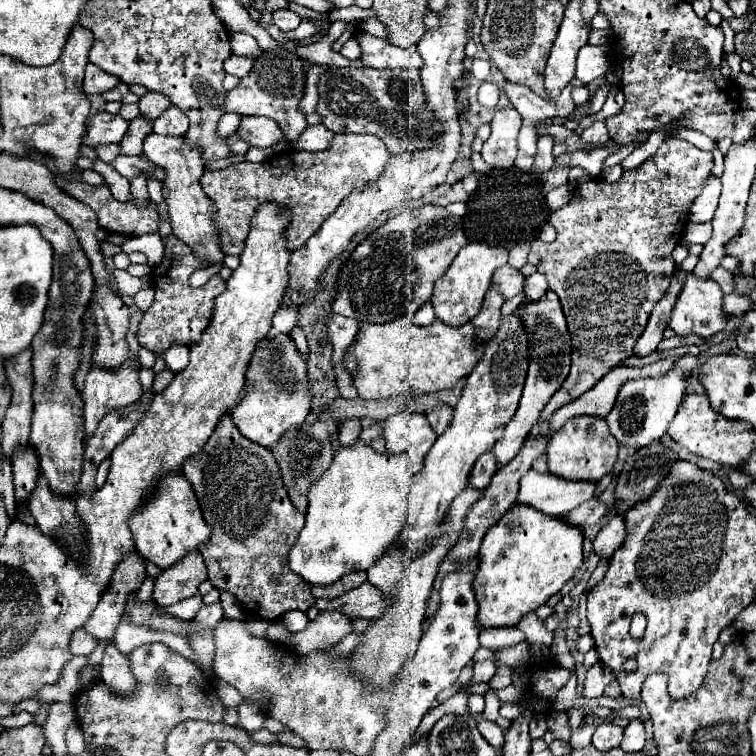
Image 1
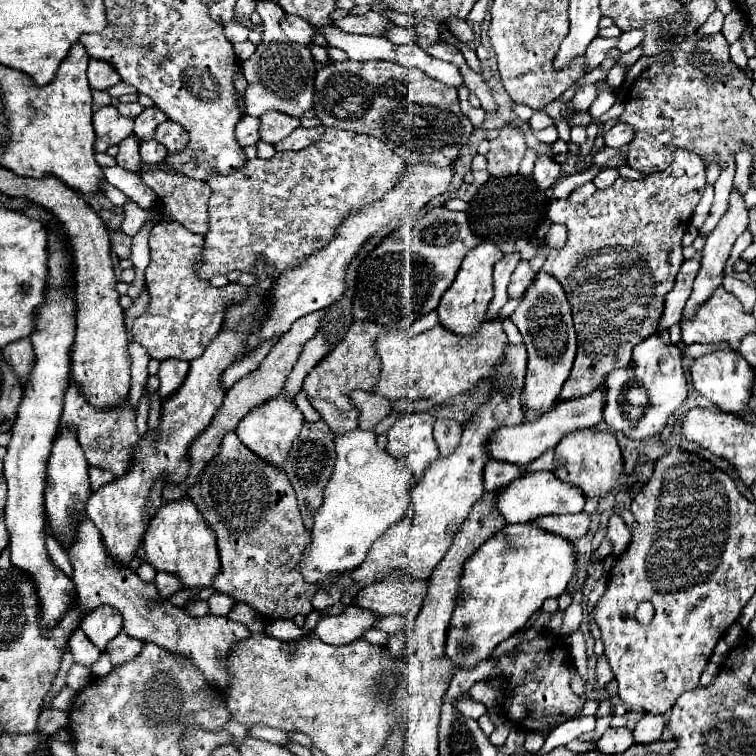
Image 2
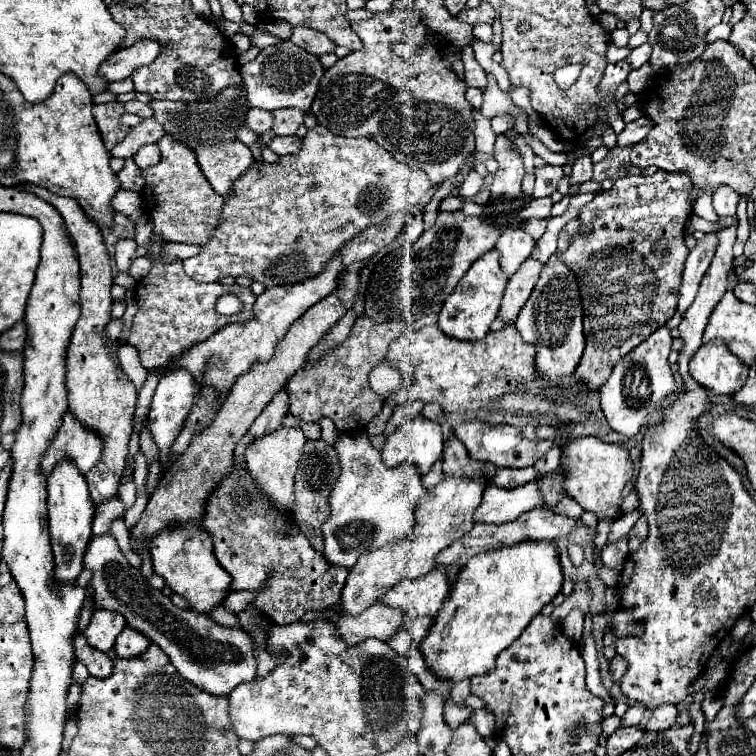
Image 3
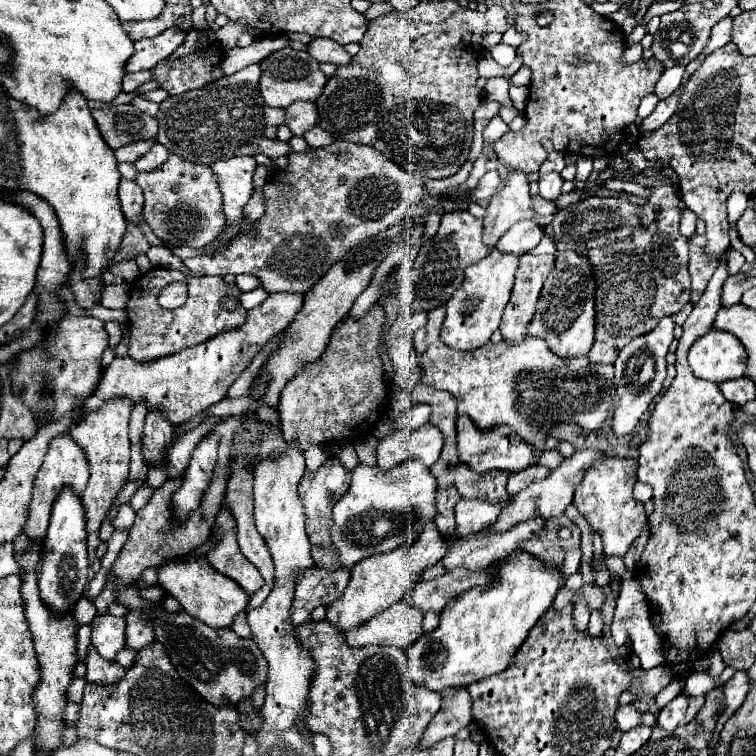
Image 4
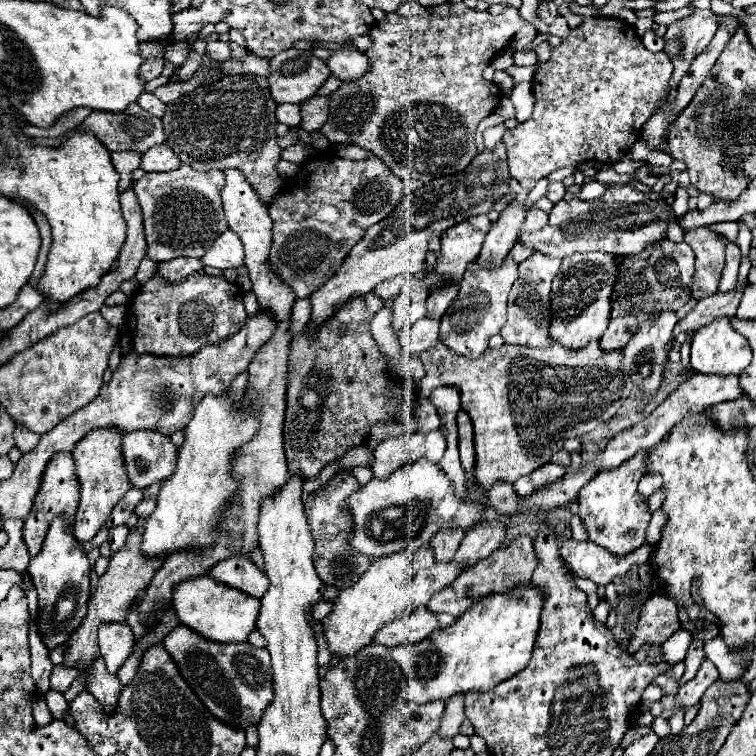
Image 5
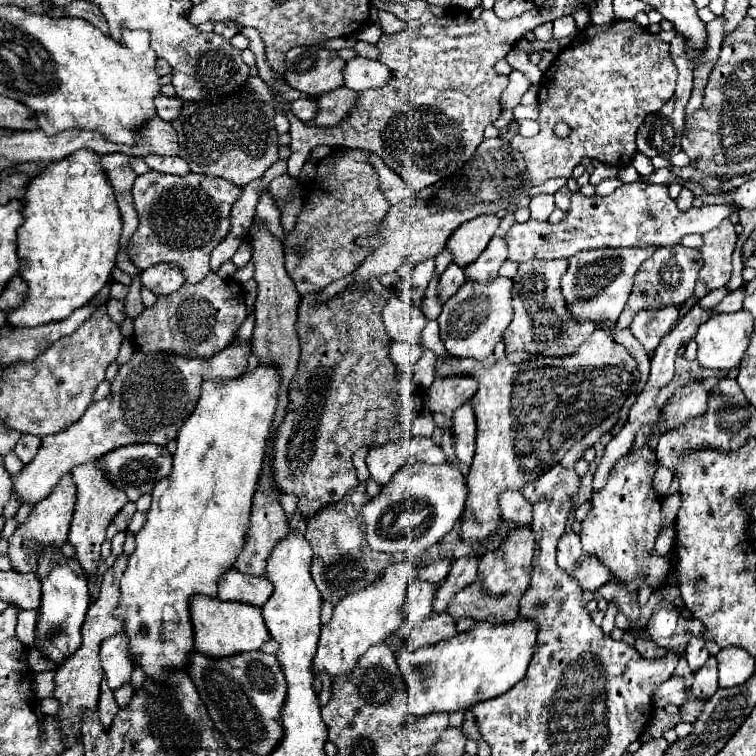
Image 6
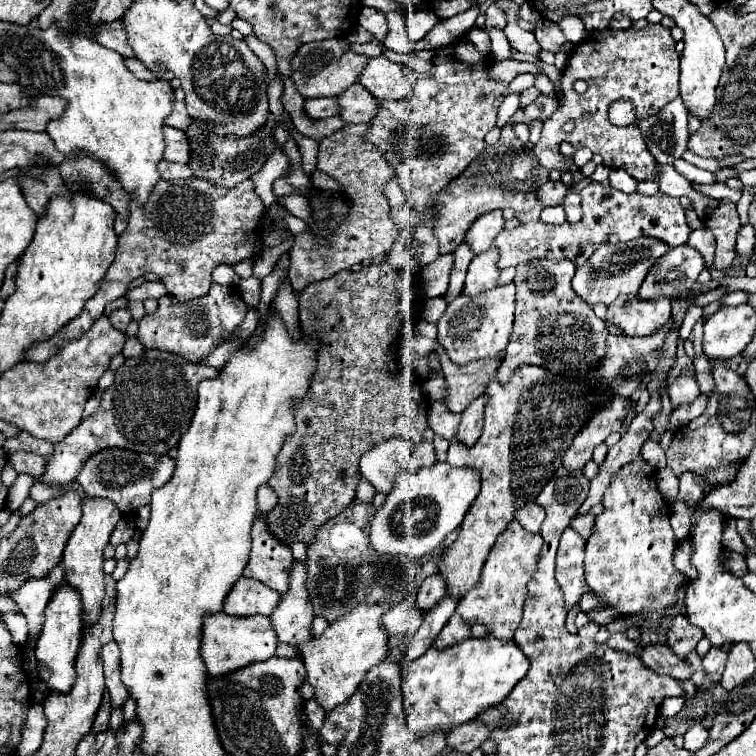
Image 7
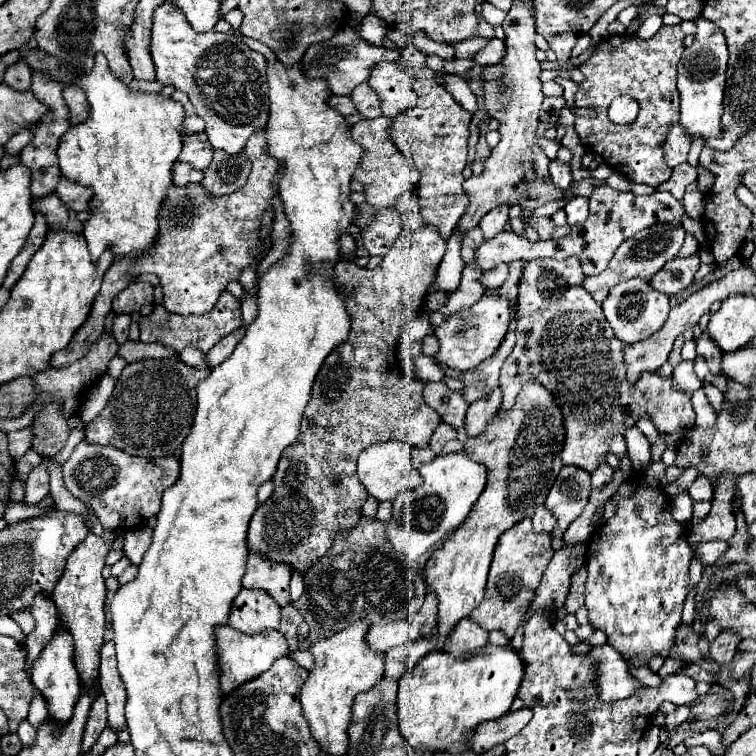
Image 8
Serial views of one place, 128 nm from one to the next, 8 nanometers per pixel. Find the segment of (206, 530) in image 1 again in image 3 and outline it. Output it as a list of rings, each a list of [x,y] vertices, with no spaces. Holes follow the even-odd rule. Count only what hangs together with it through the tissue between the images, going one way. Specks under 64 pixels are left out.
[[[176,526],[176,530],[162,530],[158,538],[152,538],[152,564],[154,572],[160,574],[166,584],[180,596],[184,596],[192,610],[206,614],[210,608],[218,606],[224,596],[230,590],[230,574],[222,570],[222,566],[216,562],[212,536],[196,526]]]

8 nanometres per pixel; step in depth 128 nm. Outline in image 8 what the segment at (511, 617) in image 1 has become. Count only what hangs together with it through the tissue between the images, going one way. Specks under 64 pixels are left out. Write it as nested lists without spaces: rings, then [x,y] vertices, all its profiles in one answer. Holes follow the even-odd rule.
[[[484,646],[472,654],[452,656],[432,650],[400,676],[398,722],[414,750],[444,750],[448,744],[466,742],[476,724],[496,720],[510,710],[524,676],[524,664],[510,646]]]

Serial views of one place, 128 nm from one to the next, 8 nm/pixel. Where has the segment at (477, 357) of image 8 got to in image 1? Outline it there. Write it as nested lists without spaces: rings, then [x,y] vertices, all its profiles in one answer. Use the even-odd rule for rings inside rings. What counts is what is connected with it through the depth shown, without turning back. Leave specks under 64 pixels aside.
[[[470,242],[468,246],[464,246],[458,256],[454,258],[454,262],[450,264],[450,268],[444,272],[442,278],[438,278],[436,286],[434,286],[434,294],[432,294],[432,306],[436,310],[436,318],[440,318],[444,324],[448,326],[460,326],[468,320],[472,320],[484,300],[484,294],[490,288],[490,278],[494,274],[496,268],[504,266],[508,262],[508,252],[488,246],[488,244],[480,244],[480,242]]]

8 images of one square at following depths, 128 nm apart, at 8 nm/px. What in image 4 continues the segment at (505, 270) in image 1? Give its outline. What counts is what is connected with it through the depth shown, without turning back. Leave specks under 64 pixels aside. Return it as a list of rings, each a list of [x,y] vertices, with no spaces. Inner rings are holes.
[[[524,254],[520,258],[512,296],[508,306],[504,308],[504,316],[500,322],[500,332],[506,340],[518,342],[526,336],[526,324],[532,320],[538,294],[552,268],[554,256]]]

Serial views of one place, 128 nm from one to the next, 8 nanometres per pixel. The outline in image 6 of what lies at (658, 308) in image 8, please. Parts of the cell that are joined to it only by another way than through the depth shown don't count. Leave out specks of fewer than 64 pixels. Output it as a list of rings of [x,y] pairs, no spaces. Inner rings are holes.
[[[666,306],[660,310],[642,310],[630,324],[630,332],[644,346],[646,354],[652,356],[656,346],[670,334],[672,326],[678,322],[678,308]]]

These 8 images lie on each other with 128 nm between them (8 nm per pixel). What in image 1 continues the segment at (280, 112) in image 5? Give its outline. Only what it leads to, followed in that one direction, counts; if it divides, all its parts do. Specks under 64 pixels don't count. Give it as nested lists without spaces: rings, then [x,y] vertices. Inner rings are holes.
[[[232,134],[228,140],[228,148],[230,148],[230,156],[240,156],[240,154],[246,154],[248,152],[248,144],[244,140],[240,140],[236,134]]]

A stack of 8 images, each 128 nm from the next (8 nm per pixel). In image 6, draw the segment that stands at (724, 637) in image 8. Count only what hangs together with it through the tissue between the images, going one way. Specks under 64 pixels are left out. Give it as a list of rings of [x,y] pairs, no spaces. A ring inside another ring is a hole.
[[[710,656],[708,662],[694,674],[690,690],[696,698],[710,698],[718,690],[718,668],[714,656]]]

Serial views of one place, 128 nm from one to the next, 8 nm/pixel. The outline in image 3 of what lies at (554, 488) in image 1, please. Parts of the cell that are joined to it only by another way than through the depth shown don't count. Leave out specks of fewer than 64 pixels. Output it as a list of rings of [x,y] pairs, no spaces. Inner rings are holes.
[[[538,480],[526,482],[516,488],[498,488],[488,484],[480,508],[474,514],[474,522],[504,524],[516,520],[520,514],[532,508],[546,508]],[[562,494],[558,504],[550,510],[556,512],[556,514],[570,514],[572,518],[580,518],[580,514],[582,514],[580,506],[576,506],[576,502],[572,502],[572,498],[568,498],[568,494]]]

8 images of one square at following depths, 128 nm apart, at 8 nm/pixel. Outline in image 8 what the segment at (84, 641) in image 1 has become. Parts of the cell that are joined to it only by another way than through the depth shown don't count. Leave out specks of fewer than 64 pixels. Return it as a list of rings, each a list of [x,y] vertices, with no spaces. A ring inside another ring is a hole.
[[[101,694],[98,696],[98,700],[94,702],[94,706],[92,706],[92,714],[90,714],[86,730],[84,730],[84,738],[82,738],[82,750],[84,752],[88,752],[96,744],[96,740],[102,734],[102,730],[106,728],[107,722],[107,704]]]

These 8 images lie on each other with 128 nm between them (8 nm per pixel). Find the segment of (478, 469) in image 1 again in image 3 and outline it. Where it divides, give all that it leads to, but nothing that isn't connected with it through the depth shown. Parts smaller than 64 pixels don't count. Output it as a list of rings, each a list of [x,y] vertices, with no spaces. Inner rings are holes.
[[[496,468],[496,474],[492,476],[492,484],[500,488],[514,488],[520,484],[526,484],[530,480],[538,478],[534,468]]]

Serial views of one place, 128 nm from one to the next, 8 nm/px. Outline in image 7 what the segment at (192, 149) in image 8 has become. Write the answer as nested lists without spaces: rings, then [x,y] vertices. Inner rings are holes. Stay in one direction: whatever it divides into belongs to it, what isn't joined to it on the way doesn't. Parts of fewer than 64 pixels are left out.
[[[164,126],[164,138],[166,138],[166,148],[164,148],[164,158],[180,164],[188,164],[188,140],[186,134]]]

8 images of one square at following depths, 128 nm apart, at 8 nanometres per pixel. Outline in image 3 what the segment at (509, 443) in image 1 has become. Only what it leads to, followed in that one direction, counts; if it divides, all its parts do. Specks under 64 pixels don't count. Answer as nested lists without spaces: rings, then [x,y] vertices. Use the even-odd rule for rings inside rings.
[[[558,254],[550,256],[550,260],[544,264],[540,280],[534,286],[528,302],[522,306],[514,326],[522,334],[524,342],[536,346],[534,368],[542,382],[556,386],[556,382],[562,378],[572,376],[584,350],[582,304],[576,276],[558,260]]]

